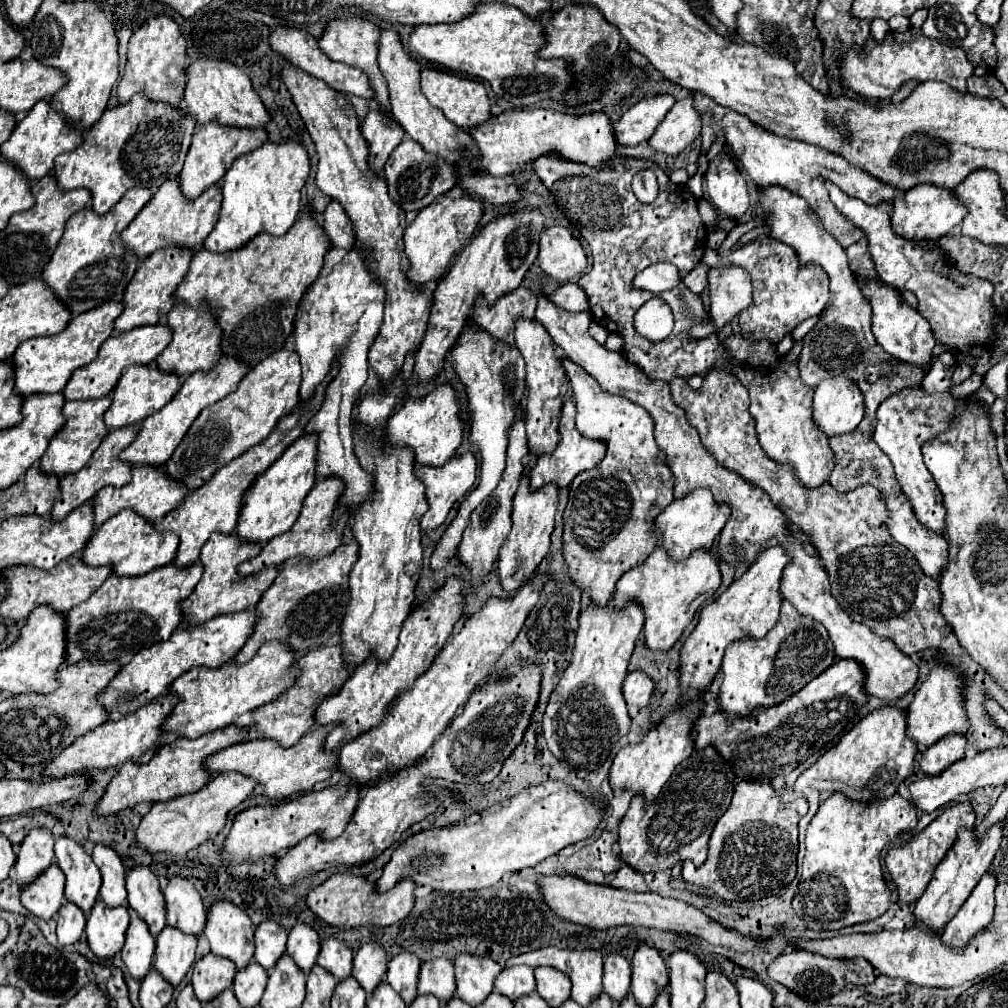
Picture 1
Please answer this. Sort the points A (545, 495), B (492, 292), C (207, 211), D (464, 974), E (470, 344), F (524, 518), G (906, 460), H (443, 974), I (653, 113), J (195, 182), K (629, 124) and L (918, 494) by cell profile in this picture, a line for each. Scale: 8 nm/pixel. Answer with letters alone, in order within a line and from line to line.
A F
B
C
D
E
G L
H
I K
J

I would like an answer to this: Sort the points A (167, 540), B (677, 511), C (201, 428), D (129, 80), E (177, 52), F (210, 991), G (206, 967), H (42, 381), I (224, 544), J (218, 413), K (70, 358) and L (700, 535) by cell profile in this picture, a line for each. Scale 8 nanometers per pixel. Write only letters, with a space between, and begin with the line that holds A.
A
B L
C J
D E
F G
H K
I

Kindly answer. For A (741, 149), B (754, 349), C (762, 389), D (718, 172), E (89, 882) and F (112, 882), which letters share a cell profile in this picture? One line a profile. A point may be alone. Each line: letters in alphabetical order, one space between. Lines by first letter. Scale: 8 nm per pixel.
A
B C
D
E
F

